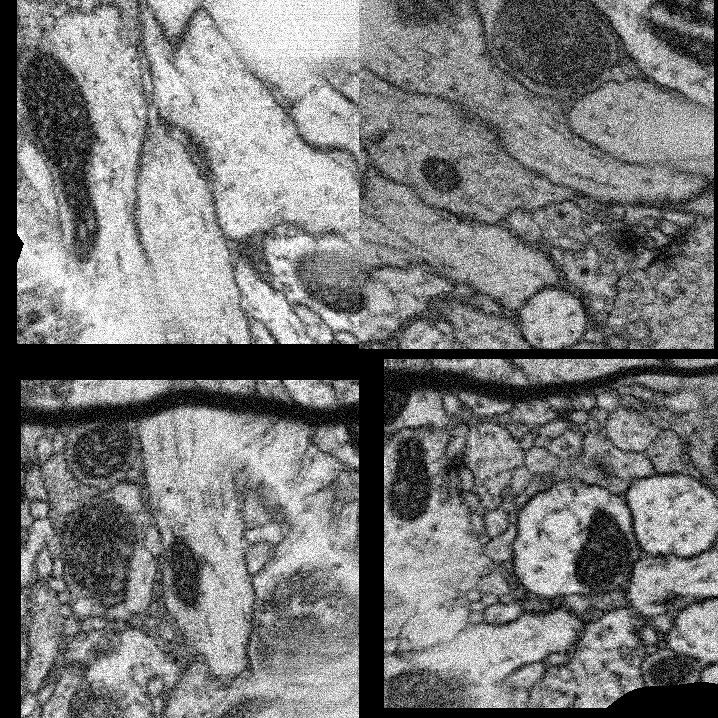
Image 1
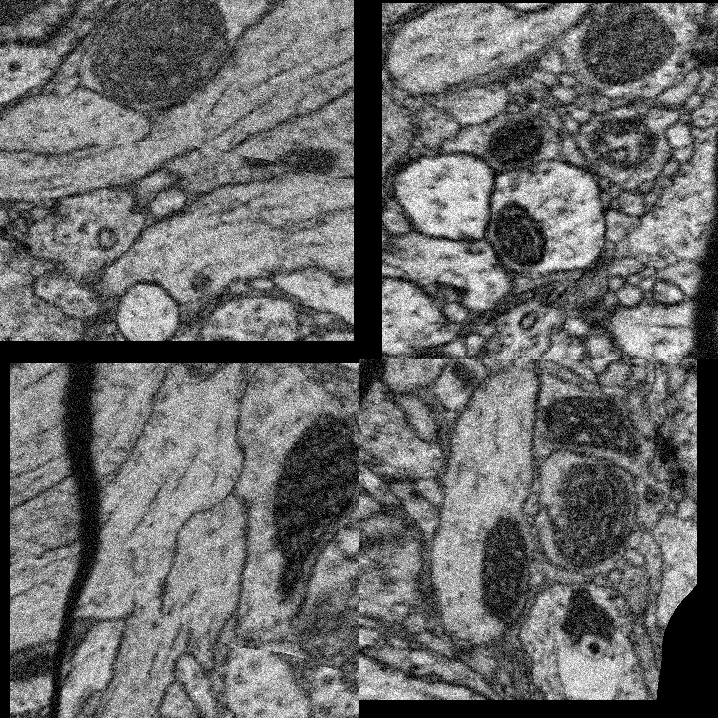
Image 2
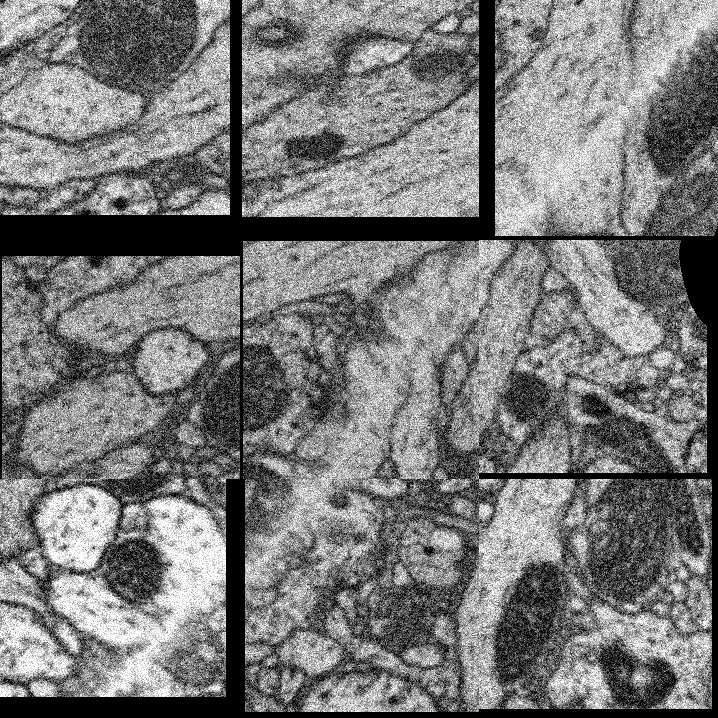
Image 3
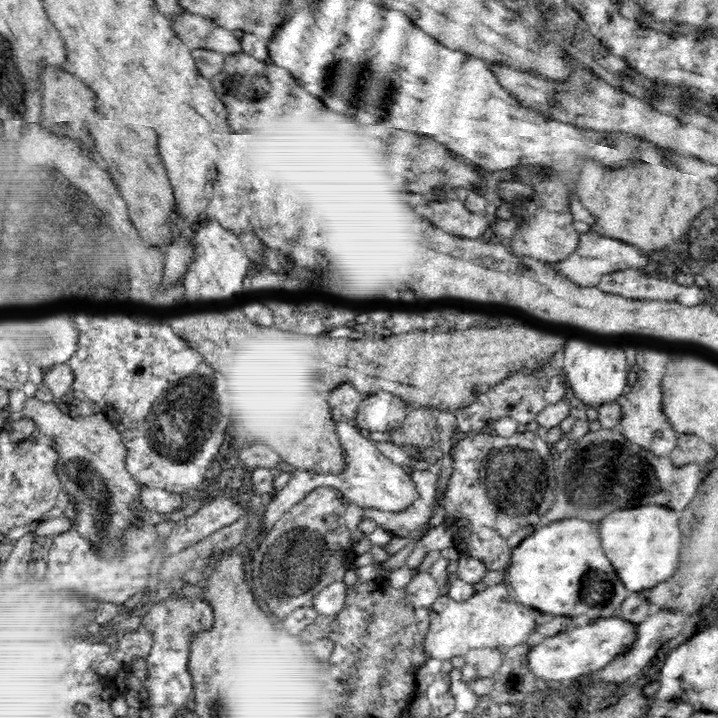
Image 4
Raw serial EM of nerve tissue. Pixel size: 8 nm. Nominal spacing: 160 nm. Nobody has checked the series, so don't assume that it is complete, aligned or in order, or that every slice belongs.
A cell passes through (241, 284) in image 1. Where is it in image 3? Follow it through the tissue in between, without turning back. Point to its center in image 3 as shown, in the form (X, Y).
(415, 452)

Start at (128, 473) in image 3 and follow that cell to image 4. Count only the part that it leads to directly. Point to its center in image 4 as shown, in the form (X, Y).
(642, 408)

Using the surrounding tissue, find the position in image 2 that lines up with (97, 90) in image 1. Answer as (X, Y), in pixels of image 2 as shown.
(273, 467)

